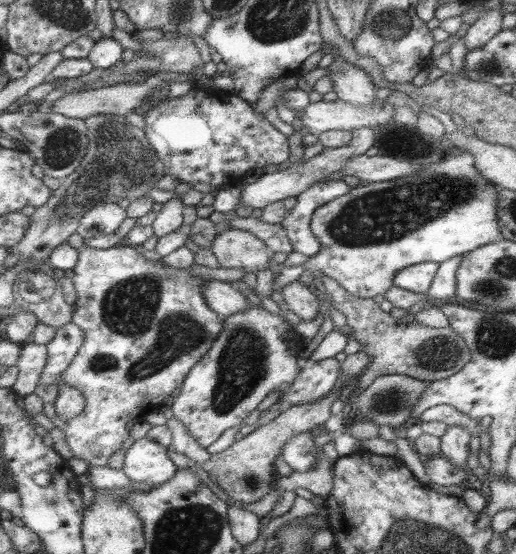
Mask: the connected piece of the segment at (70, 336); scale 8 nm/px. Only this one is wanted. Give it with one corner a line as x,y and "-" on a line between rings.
68,322
64,326
56,329
52,340
46,344
46,365
40,373
39,384
44,386
62,386
62,372
66,366
72,362
78,348
80,348
82,339
82,330

